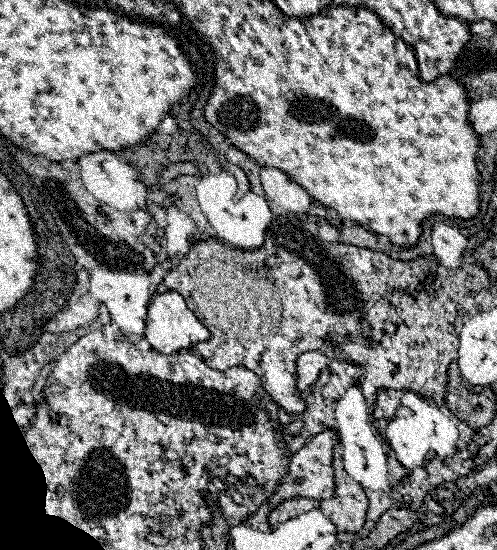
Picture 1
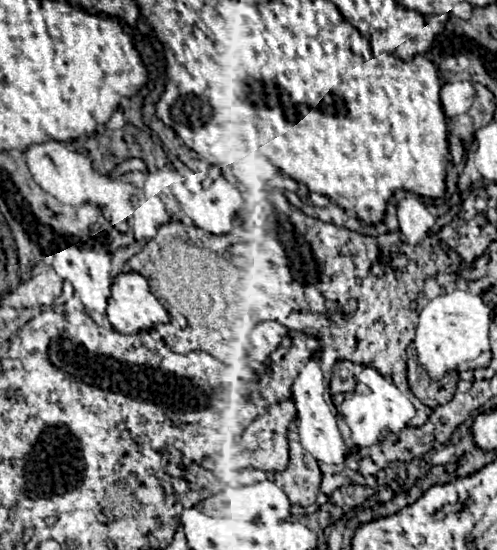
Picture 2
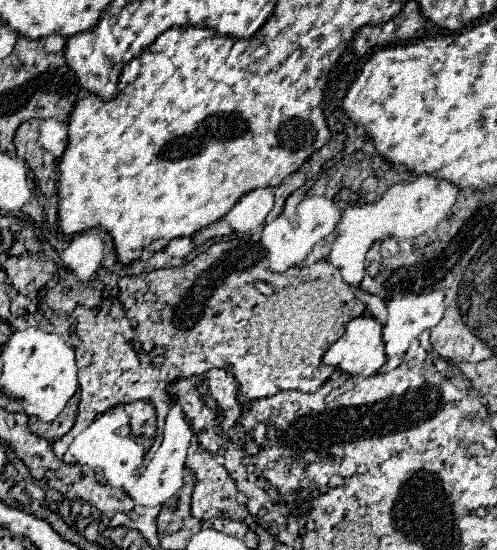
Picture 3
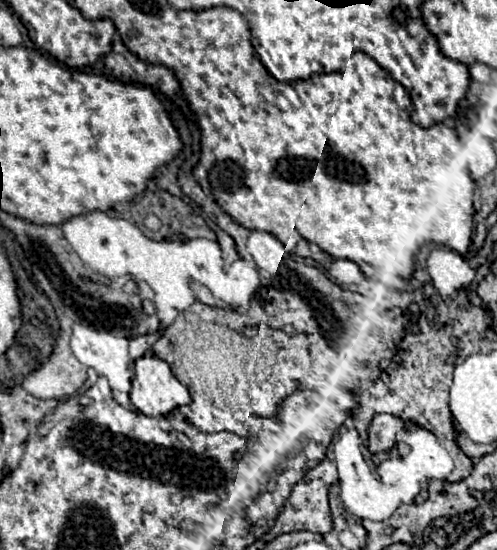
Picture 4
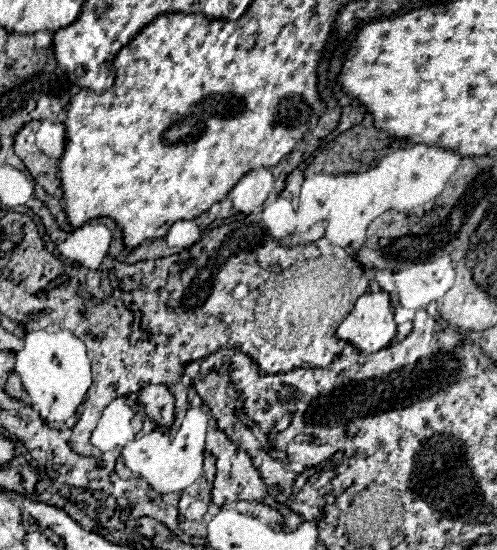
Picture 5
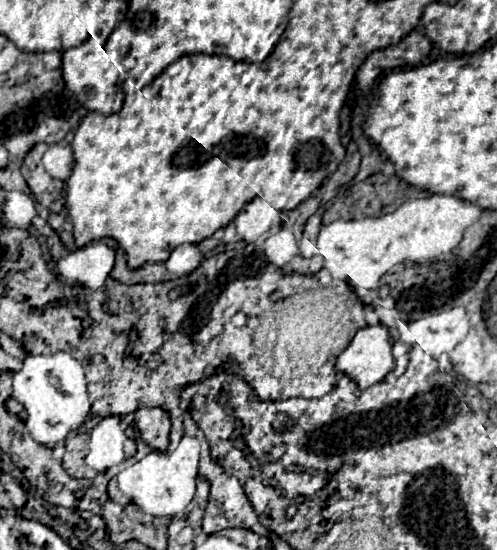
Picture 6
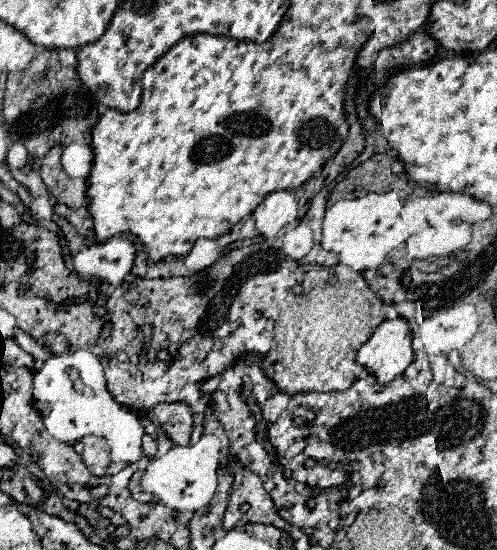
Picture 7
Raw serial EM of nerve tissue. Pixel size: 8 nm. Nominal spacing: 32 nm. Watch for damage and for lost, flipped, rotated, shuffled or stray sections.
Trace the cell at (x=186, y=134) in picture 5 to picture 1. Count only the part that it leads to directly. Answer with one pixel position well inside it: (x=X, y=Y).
(x=336, y=100)

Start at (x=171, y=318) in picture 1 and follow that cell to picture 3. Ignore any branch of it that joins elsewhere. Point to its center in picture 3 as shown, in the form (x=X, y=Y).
(x=360, y=353)

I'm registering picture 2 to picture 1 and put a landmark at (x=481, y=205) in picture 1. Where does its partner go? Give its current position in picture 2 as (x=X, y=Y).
(x=450, y=186)

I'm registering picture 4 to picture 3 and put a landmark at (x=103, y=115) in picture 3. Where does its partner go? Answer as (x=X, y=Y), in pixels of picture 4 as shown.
(x=428, y=142)

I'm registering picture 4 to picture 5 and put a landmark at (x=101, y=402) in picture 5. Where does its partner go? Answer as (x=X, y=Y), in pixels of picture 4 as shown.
(x=439, y=427)

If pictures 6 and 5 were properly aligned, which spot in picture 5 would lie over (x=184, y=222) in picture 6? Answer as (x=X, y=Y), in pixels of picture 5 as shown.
(x=182, y=196)

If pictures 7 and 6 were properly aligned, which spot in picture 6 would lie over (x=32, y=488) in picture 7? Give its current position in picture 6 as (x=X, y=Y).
(x=11, y=490)

